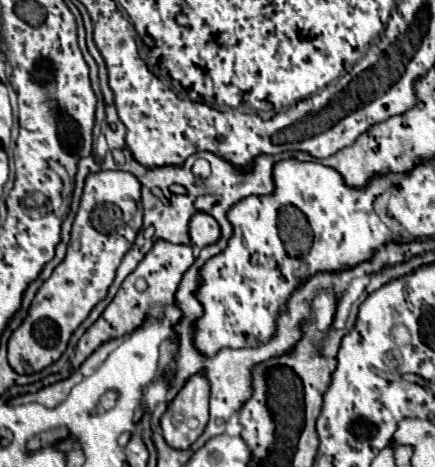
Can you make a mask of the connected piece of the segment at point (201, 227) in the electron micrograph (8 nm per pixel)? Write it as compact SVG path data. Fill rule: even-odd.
M198 211L192 215L188 223L188 235L190 235L190 241L202 249L220 237L220 227L216 219L212 219L212 215Z

